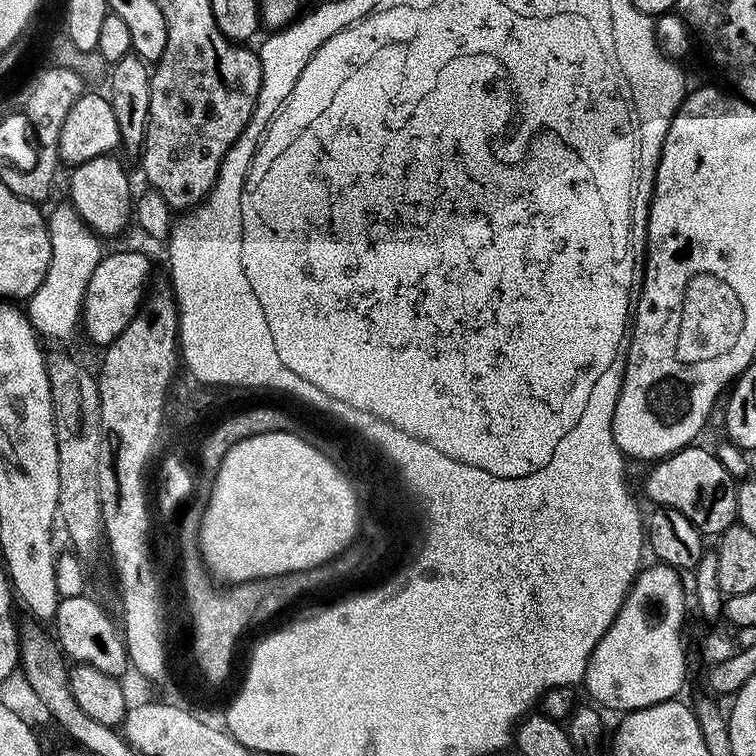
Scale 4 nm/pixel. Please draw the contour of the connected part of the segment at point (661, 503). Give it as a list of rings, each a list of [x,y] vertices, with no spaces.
[[[689,446],[670,454],[666,459],[657,461],[651,465],[652,470],[646,478],[644,486],[651,503],[659,507],[667,507],[678,510],[686,515],[701,535],[712,538],[725,532],[732,524],[737,523],[737,483],[735,477],[721,464],[721,460],[716,457],[715,451],[704,448]]]

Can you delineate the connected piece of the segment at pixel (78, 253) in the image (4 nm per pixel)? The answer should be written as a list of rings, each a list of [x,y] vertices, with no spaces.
[[[71,203],[58,205],[52,213],[47,213],[46,219],[50,234],[50,270],[46,270],[42,286],[38,286],[33,296],[28,297],[26,315],[45,341],[68,340],[81,327],[80,311],[86,294],[86,282],[90,282],[90,274],[94,274],[94,266],[98,266],[100,261],[102,240],[77,214]]]

